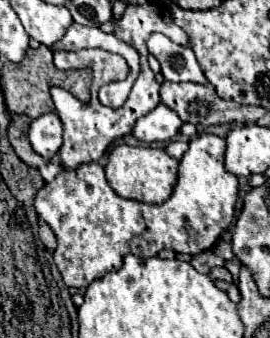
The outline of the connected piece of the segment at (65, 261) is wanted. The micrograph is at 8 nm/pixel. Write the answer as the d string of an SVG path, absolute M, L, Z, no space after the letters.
M199 135L193 141L189 141L189 149L179 161L179 177L175 189L171 197L161 205L149 205L119 197L109 187L105 171L99 163L85 163L79 165L77 169L63 169L51 183L45 183L45 187L35 197L35 209L39 217L53 229L57 237L59 245L53 257L61 271L63 281L69 287L87 287L93 279L99 279L105 271L117 271L121 267L121 257L127 253L137 257L153 257L163 249L173 249L177 253L199 255L211 249L221 239L223 231L229 229L229 223L233 221L235 215L235 203L239 193L237 177L225 171L223 159L225 159L225 139L217 135Z

